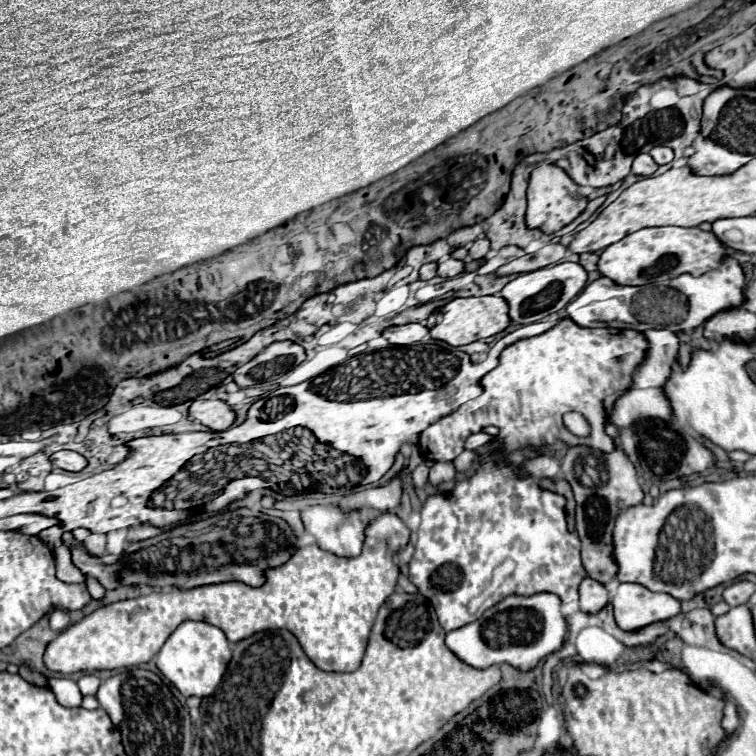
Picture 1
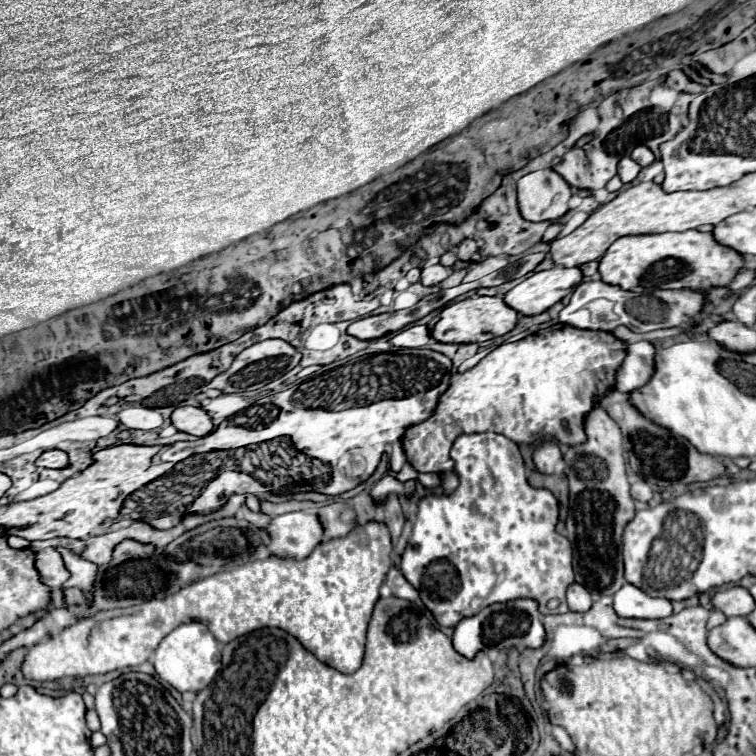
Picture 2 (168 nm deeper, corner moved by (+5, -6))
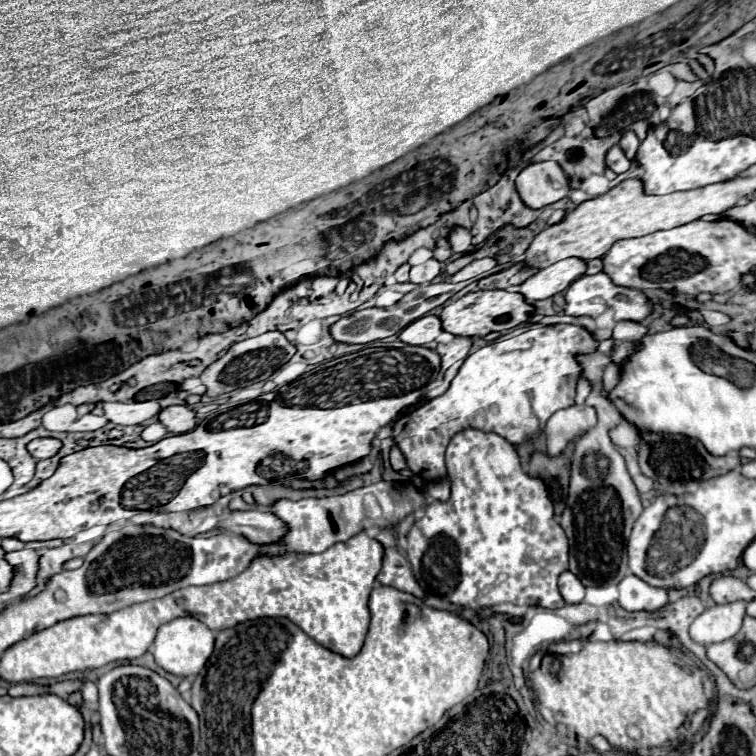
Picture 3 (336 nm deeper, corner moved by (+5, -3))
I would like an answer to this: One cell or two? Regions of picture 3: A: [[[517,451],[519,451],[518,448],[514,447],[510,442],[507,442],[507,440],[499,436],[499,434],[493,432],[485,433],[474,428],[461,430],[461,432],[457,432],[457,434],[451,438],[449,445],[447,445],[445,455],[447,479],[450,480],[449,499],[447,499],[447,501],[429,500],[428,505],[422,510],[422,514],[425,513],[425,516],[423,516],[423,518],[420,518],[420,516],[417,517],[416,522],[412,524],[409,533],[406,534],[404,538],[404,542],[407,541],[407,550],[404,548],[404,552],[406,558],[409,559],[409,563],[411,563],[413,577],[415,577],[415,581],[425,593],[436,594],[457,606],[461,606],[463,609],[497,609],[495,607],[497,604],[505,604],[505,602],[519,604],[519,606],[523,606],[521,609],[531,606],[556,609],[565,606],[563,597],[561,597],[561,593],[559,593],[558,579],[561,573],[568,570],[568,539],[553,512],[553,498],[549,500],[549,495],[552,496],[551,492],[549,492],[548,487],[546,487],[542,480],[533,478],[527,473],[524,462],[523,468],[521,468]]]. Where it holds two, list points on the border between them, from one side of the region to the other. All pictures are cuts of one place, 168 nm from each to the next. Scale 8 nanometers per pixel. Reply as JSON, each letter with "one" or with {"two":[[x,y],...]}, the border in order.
{"A":"one"}

